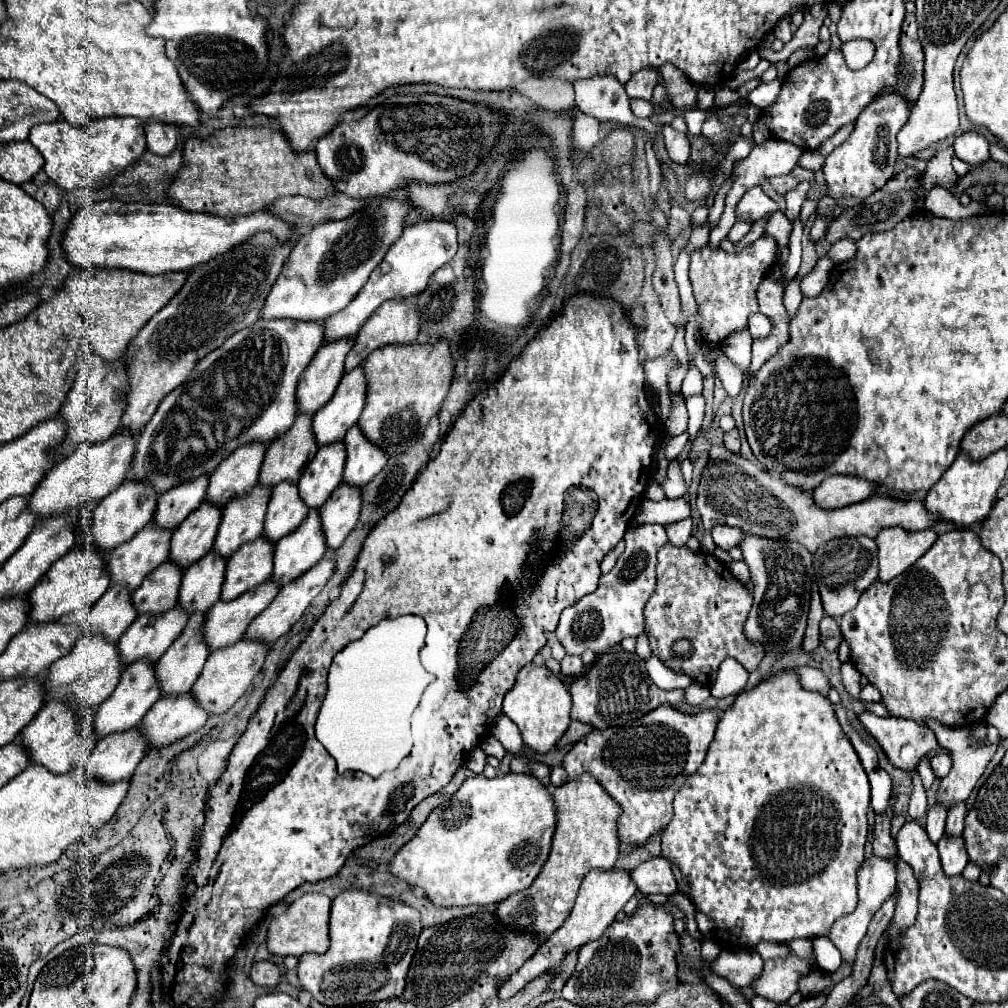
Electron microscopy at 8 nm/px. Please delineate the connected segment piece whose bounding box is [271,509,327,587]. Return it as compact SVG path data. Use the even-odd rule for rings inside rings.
M311 509L309 517L299 525L299 529L275 545L275 563L271 573L273 583L283 587L299 579L323 559L327 547L323 543L323 531L319 529L319 511Z

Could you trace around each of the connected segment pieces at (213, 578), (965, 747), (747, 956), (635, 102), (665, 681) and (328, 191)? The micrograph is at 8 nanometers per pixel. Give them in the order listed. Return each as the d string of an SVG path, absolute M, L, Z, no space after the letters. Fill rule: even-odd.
M213 551L207 553L183 573L177 607L187 615L205 613L219 601L223 577L225 561Z
M933 719L927 721L927 725L931 729L935 729L935 735L937 735L937 741L941 747L949 749L953 753L953 769L947 777L941 779L941 785L939 785L939 791L937 791L937 805L945 805L947 811L951 809L951 805L957 805L959 801L965 801L969 797L969 793L973 791L975 783L979 781L979 777L983 775L989 759L993 757L997 745L991 745L991 743L983 743L981 747L975 747L971 737L969 737L969 731L967 729L957 729L957 727L945 727L945 725L937 725Z
M755 949L721 951L719 957L709 963L709 969L735 987L749 987L751 981L763 971L763 959Z
M631 99L631 111L637 117L649 117L653 113L653 105L649 101L643 101L643 99Z
M651 657L645 661L647 671L651 671L649 675L653 677L653 681L661 687L661 689L687 689L691 683L695 683L695 679L691 679L685 673L677 673L671 667L667 667L663 661L659 661L657 657Z
M227 127L207 139L191 137L185 141L183 167L167 193L187 211L235 217L263 211L287 195L327 199L337 191L319 167L313 149L295 151L283 131L269 127Z

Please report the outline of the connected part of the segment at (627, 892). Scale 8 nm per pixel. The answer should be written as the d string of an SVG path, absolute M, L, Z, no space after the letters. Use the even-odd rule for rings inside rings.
M593 869L581 883L581 889L577 893L577 901L575 901L575 907L571 911L571 915L565 919L565 923L535 951L535 955L515 973L511 975L503 985L501 989L497 991L497 997L501 1001L507 1001L511 999L515 993L519 993L529 981L533 981L535 977L541 977L545 973L549 973L553 967L557 967L567 953L571 953L573 949L579 949L591 941L597 941L605 929L615 921L617 913L623 911L625 903L635 895L635 883L631 881L629 873L627 871L599 871L599 869Z

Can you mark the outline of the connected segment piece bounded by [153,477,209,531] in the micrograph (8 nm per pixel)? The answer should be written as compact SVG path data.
M199 477L185 485L179 485L157 499L157 511L153 523L161 529L173 531L177 529L205 499L209 479Z

